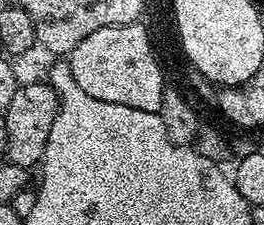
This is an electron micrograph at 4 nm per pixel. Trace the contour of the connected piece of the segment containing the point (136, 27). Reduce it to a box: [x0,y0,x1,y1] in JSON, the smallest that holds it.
[69,21,167,112]

